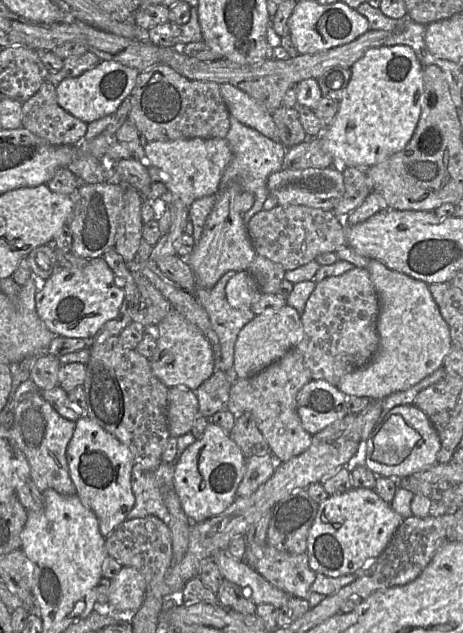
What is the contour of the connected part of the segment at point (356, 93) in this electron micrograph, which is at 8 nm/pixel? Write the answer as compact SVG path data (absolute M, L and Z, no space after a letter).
M408 45L368 49L351 66L351 77L335 119L320 135L323 149L341 165L362 168L379 164L402 151L412 138L422 112L423 70Z

